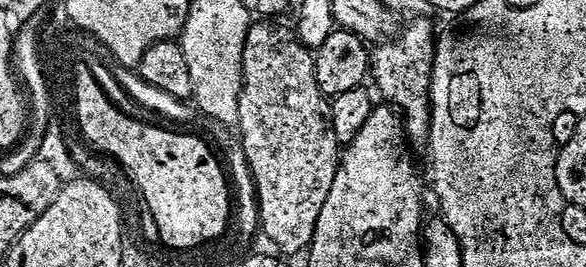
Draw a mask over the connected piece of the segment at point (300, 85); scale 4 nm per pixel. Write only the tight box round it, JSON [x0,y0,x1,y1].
[235,21,342,251]

